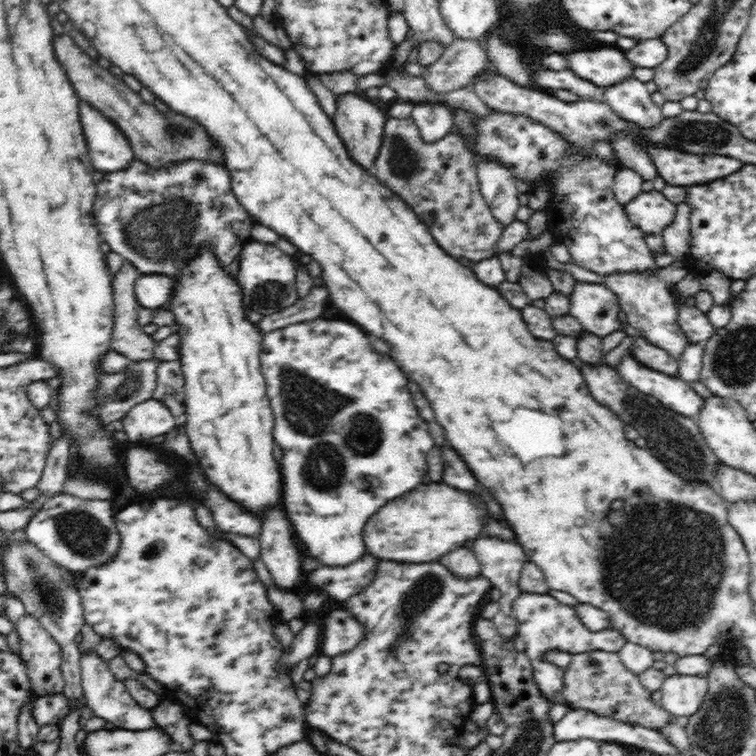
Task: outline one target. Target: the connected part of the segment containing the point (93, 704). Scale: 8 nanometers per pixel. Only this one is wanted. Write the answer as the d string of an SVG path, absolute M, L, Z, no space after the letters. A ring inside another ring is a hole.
M96 651L83 652L80 657L81 685L85 696L88 711L95 716L113 722L118 729L146 730L158 728L155 723L156 711L140 706L130 696L123 681L119 681L108 668L106 660L102 659Z

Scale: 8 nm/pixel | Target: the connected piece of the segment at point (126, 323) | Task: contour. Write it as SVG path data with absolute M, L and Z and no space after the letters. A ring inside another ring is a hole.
M124 261L120 270L112 276L113 279L113 301L114 320L112 338L110 341L110 351L118 352L126 356L131 362L142 362L154 359L155 340L142 331L138 323L138 310L141 304L137 301L134 283L140 278L141 272L130 261Z

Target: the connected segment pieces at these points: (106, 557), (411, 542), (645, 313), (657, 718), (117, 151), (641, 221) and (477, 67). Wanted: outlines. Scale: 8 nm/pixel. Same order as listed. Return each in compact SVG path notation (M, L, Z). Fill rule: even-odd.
M59 493L44 500L24 528L27 540L34 543L60 568L78 577L86 568L110 562L120 546L120 533L114 523L110 500L84 500Z
M440 482L418 486L418 489L388 502L373 516L369 518L364 530L366 552L382 560L420 564L438 560L452 548L458 548L466 540L482 534L488 510L480 498Z
M688 259L676 260L669 266L655 271L619 272L604 276L603 284L617 296L621 309L626 313L628 327L636 330L654 346L664 350L674 360L682 356L689 340L679 325L678 305L670 293L670 288L690 272Z
M590 651L574 654L564 669L562 696L574 709L586 709L598 715L614 718L620 722L660 730L674 721L663 705L656 705L639 681L639 675L626 668L618 653Z
M81 98L78 107L90 162L95 170L114 172L128 168L136 157L119 127Z
M655 189L650 192L643 192L625 204L625 213L640 230L648 234L662 234L662 230L674 220L676 204L670 202L660 191Z
M454 38L454 42L445 47L442 56L428 66L422 77L429 90L446 94L466 87L489 66L484 41Z

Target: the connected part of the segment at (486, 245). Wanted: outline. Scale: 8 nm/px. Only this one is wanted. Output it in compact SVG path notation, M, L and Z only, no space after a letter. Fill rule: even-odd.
M387 116L382 136L382 146L374 161L374 175L379 181L395 192L413 209L424 222L437 243L454 258L468 258L474 262L496 256L495 248L503 233L500 224L485 203L479 187L477 166L480 159L470 150L466 140L454 132L446 134L438 142L423 142L418 125L412 118L392 118Z

